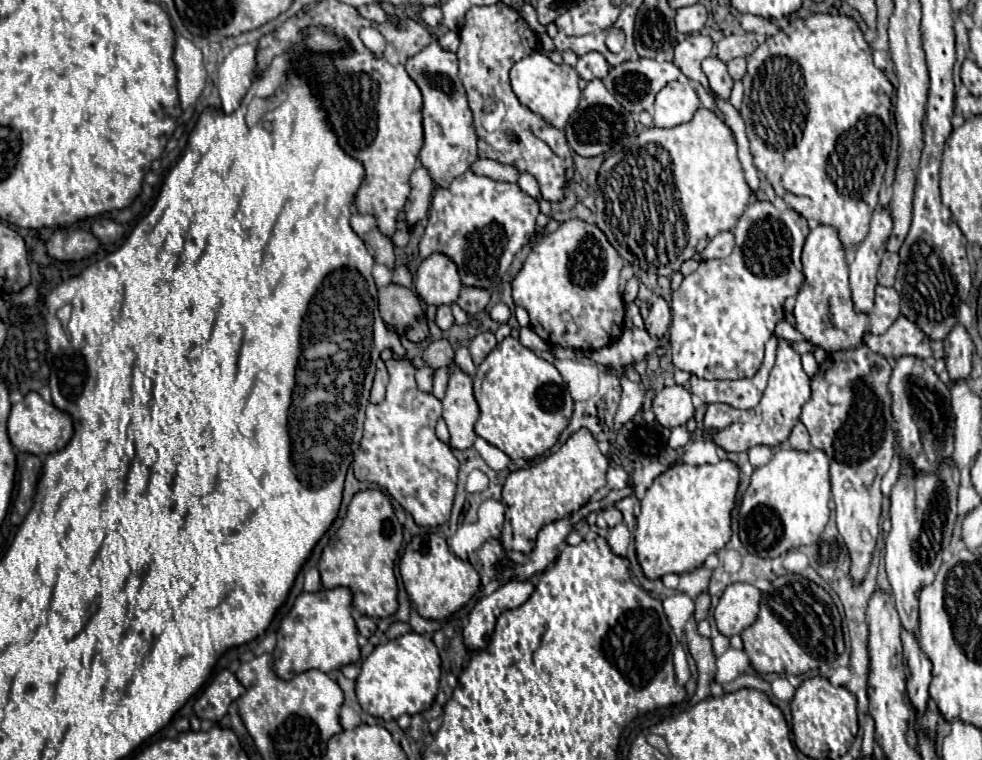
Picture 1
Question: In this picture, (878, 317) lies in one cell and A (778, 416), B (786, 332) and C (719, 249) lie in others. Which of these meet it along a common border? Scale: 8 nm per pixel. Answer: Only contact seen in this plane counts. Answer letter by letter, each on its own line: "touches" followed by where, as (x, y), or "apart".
A: apart
B: apart
C: apart

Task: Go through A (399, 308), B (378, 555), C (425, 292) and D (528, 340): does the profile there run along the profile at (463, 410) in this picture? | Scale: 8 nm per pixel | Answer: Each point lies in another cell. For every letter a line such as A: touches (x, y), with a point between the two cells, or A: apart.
A: apart
B: apart
C: apart
D: apart

